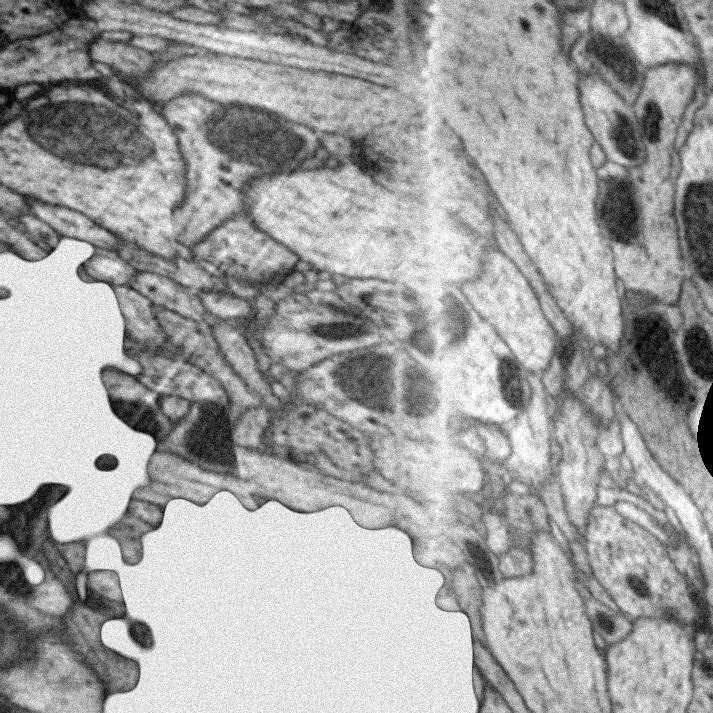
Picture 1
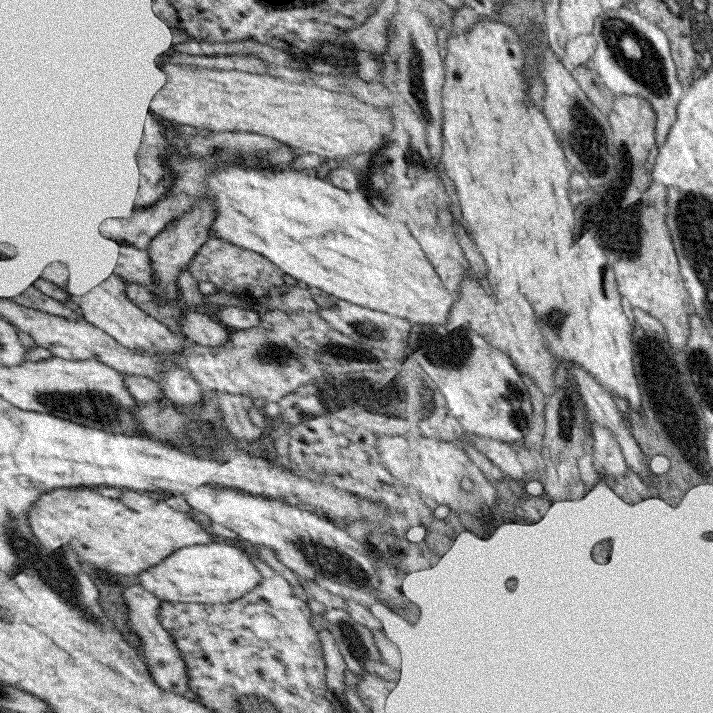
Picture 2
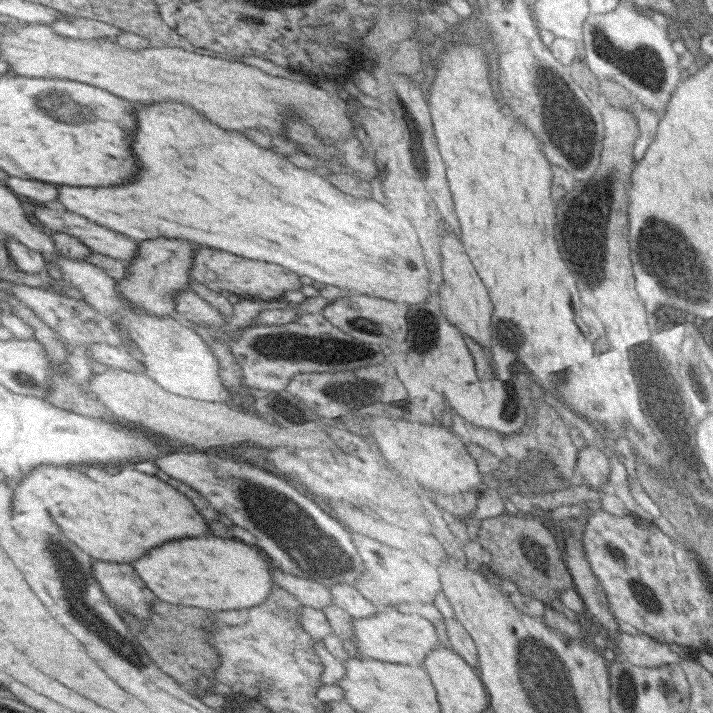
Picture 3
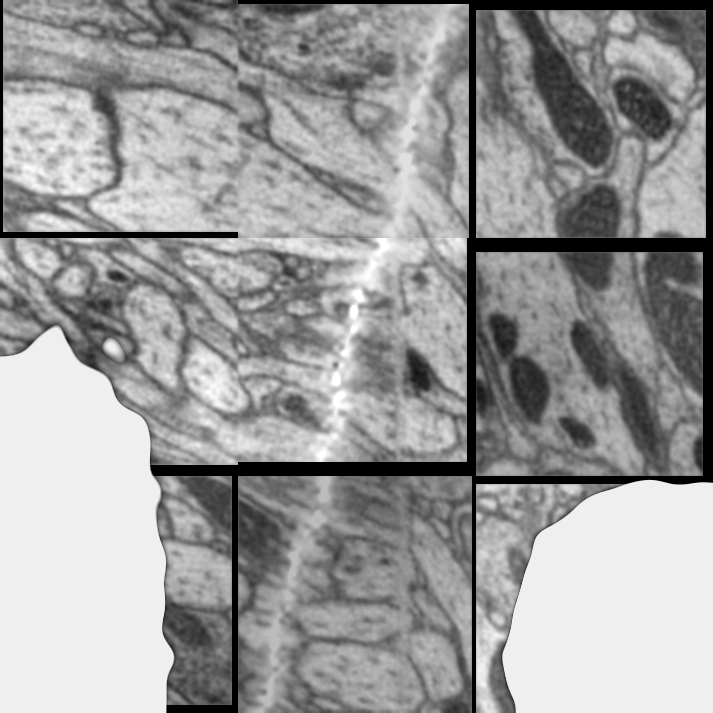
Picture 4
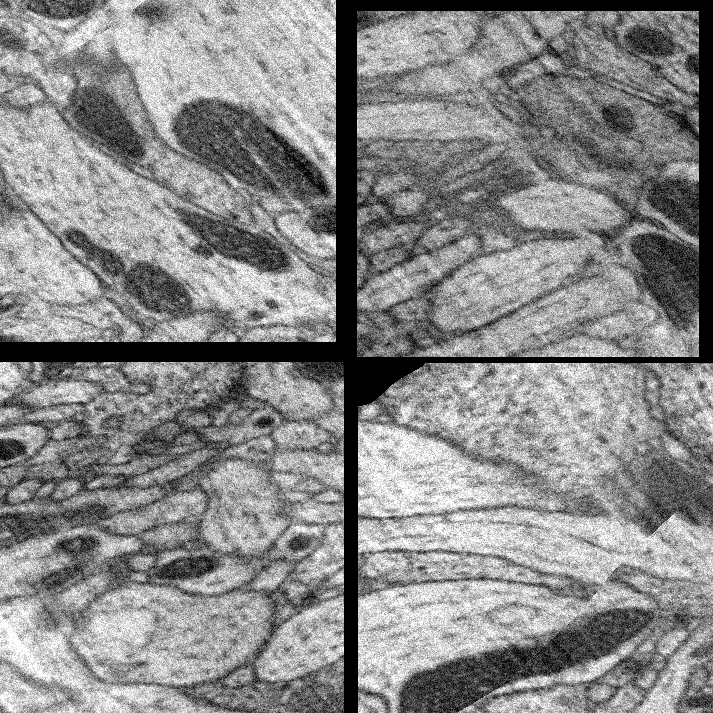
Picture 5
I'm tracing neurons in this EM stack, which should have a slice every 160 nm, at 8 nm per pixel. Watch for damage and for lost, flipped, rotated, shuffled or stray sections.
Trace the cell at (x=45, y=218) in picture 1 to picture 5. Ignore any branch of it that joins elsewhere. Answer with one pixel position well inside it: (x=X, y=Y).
(x=445, y=647)

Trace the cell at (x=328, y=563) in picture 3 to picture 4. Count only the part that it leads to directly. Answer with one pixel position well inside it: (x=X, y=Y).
(x=267, y=540)

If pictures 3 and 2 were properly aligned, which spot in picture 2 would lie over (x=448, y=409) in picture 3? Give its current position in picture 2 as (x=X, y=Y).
(x=445, y=411)

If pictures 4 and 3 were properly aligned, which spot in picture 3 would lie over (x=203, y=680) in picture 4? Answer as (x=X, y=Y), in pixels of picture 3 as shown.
(x=230, y=684)

